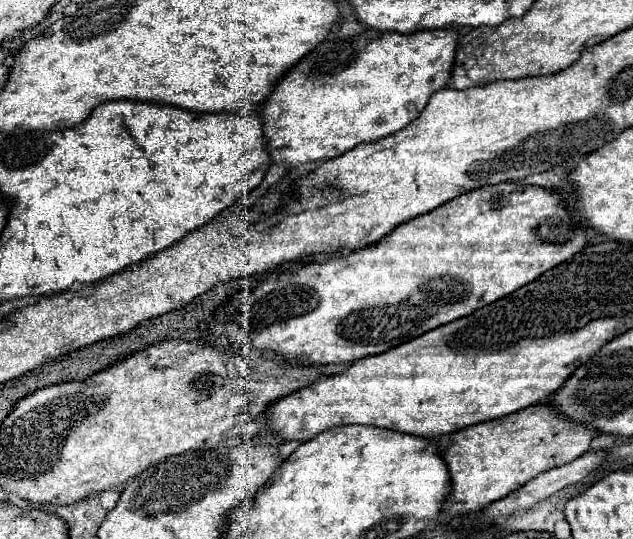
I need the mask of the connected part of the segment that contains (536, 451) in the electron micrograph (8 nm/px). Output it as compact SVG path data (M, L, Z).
M539 403L507 417L471 425L439 437L439 451L453 479L453 491L443 507L443 513L461 515L485 509L487 505L507 497L507 493L517 491L539 473L581 457L587 453L597 435L599 433L593 433L589 425L573 425L573 421L557 417L549 405Z

